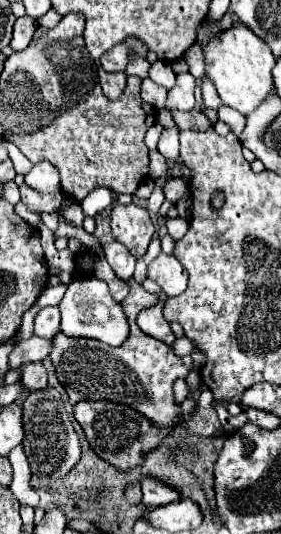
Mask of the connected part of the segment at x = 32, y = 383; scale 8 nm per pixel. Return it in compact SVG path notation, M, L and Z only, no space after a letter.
M29 363L21 369L21 381L29 391L41 391L47 387L47 371L41 363Z

